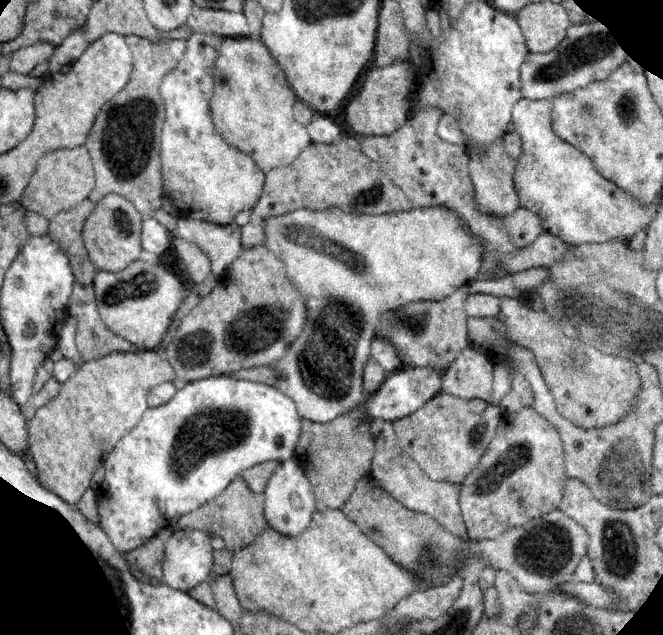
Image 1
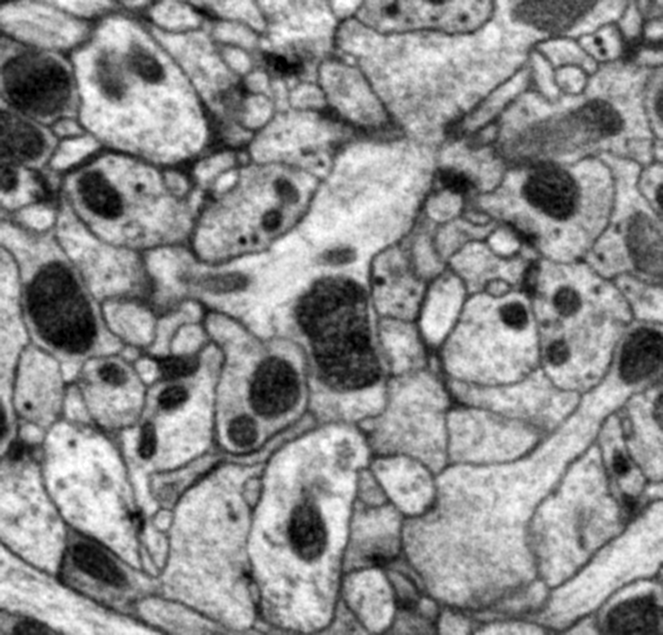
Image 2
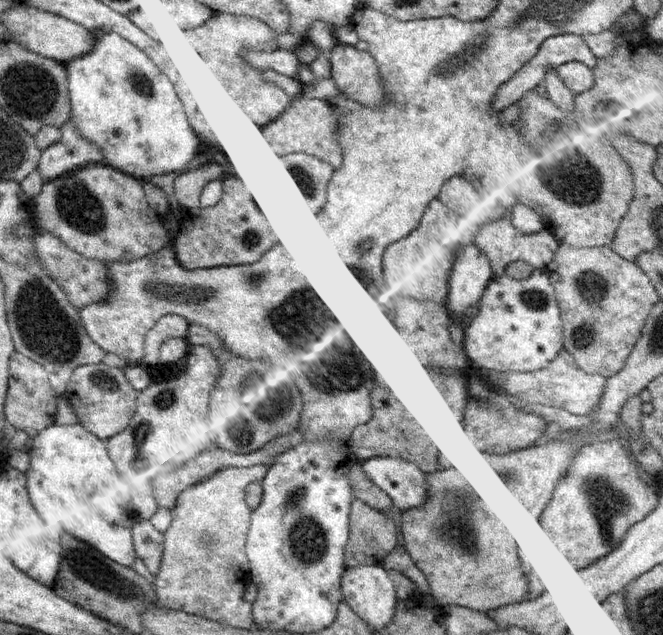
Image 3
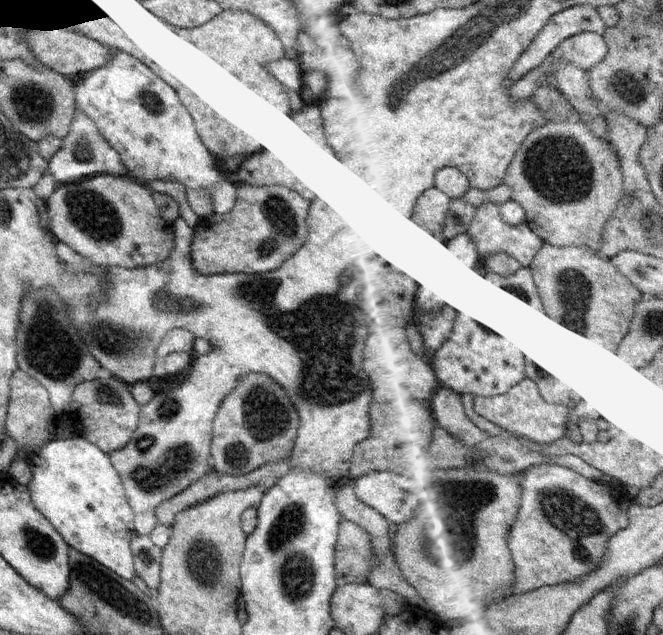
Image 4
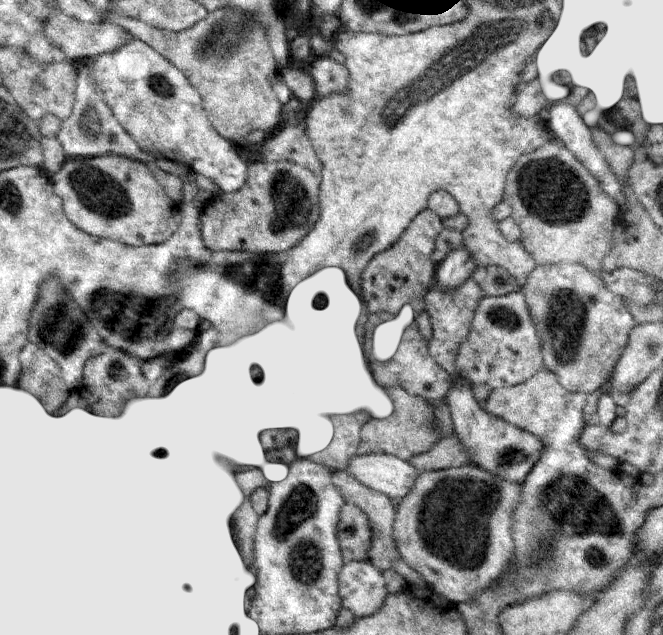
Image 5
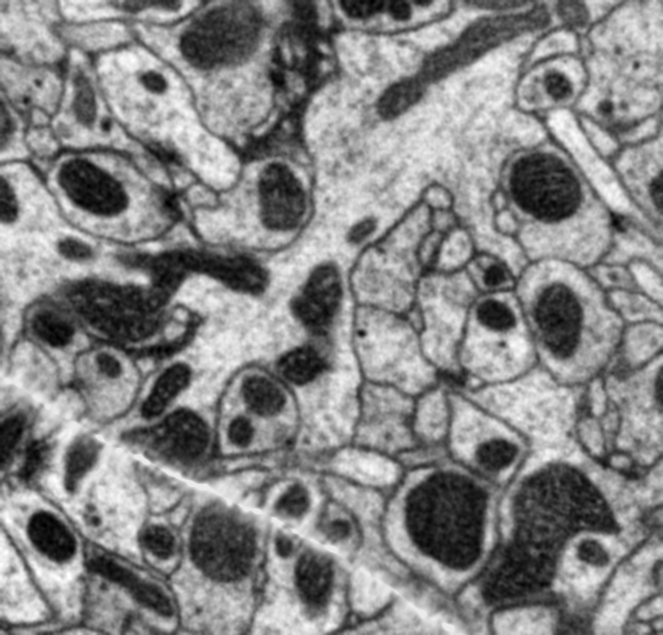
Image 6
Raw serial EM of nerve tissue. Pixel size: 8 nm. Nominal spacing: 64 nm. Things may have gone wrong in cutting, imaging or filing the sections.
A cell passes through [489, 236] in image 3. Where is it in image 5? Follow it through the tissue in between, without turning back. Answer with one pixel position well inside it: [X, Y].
[428, 112]

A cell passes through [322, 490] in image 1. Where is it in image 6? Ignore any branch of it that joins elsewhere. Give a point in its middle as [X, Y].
[385, 425]

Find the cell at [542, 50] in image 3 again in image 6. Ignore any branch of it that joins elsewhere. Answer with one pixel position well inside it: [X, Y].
[560, 42]

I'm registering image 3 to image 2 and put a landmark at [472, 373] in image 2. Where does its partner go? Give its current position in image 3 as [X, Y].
[495, 357]

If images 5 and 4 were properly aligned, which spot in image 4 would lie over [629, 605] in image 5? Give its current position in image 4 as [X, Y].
[621, 604]

